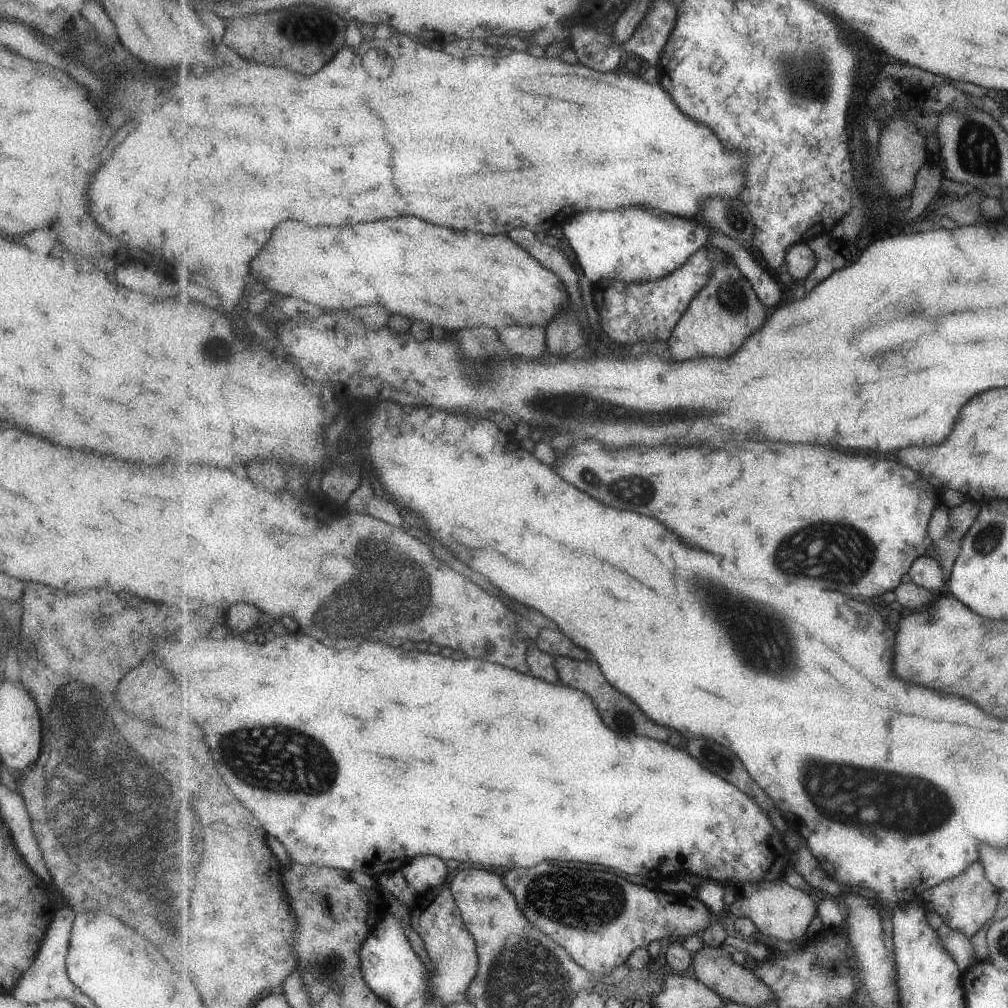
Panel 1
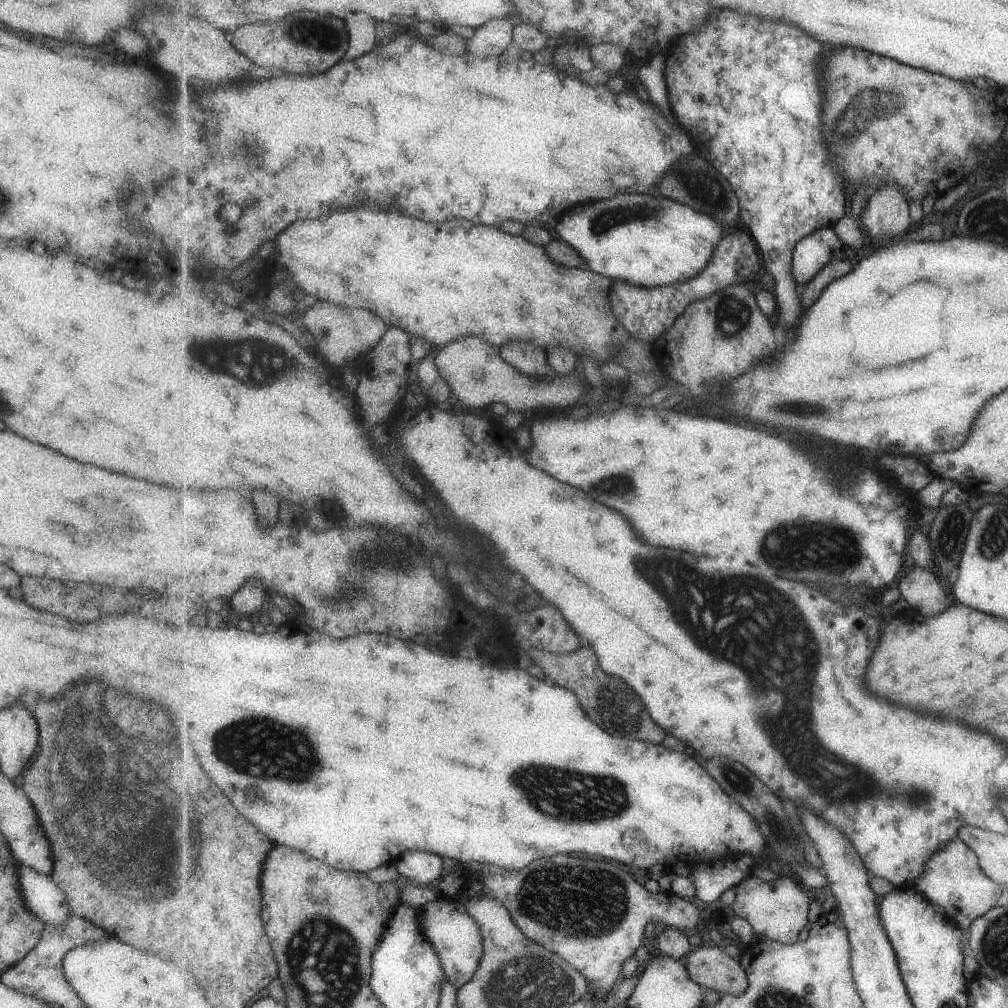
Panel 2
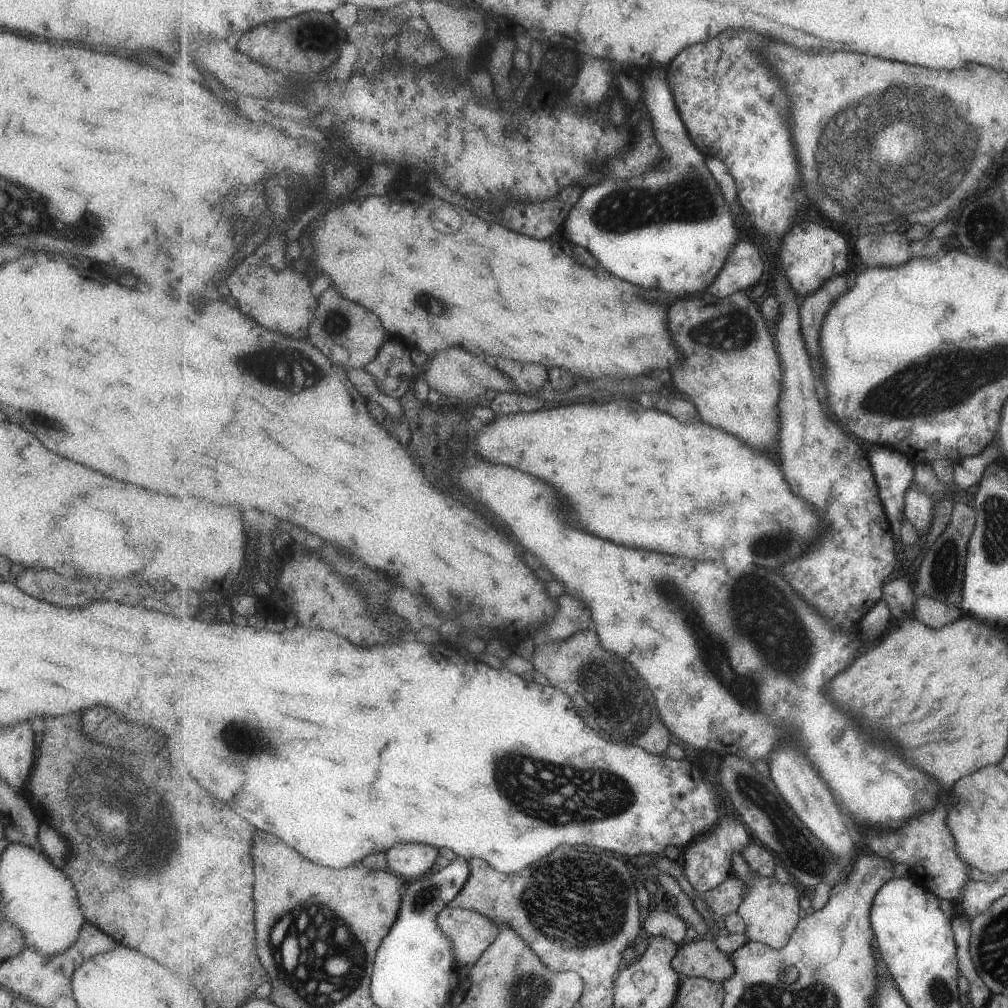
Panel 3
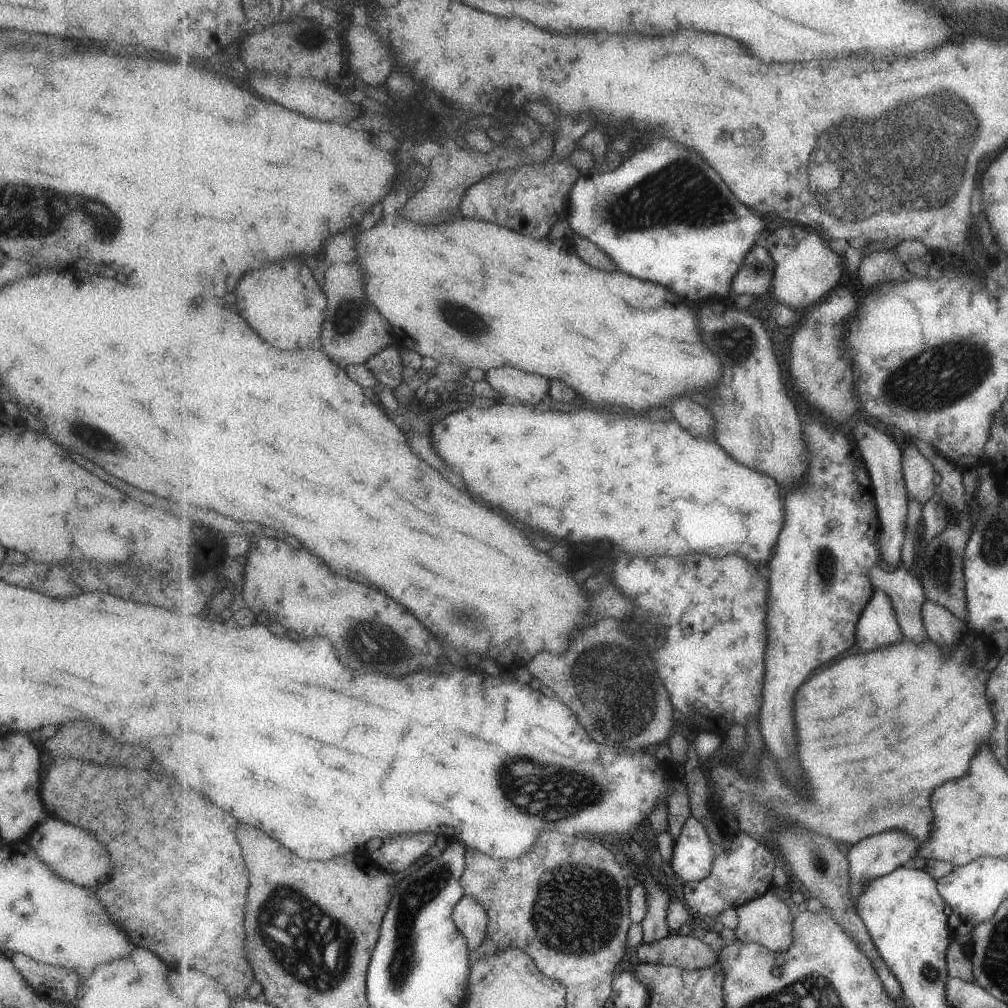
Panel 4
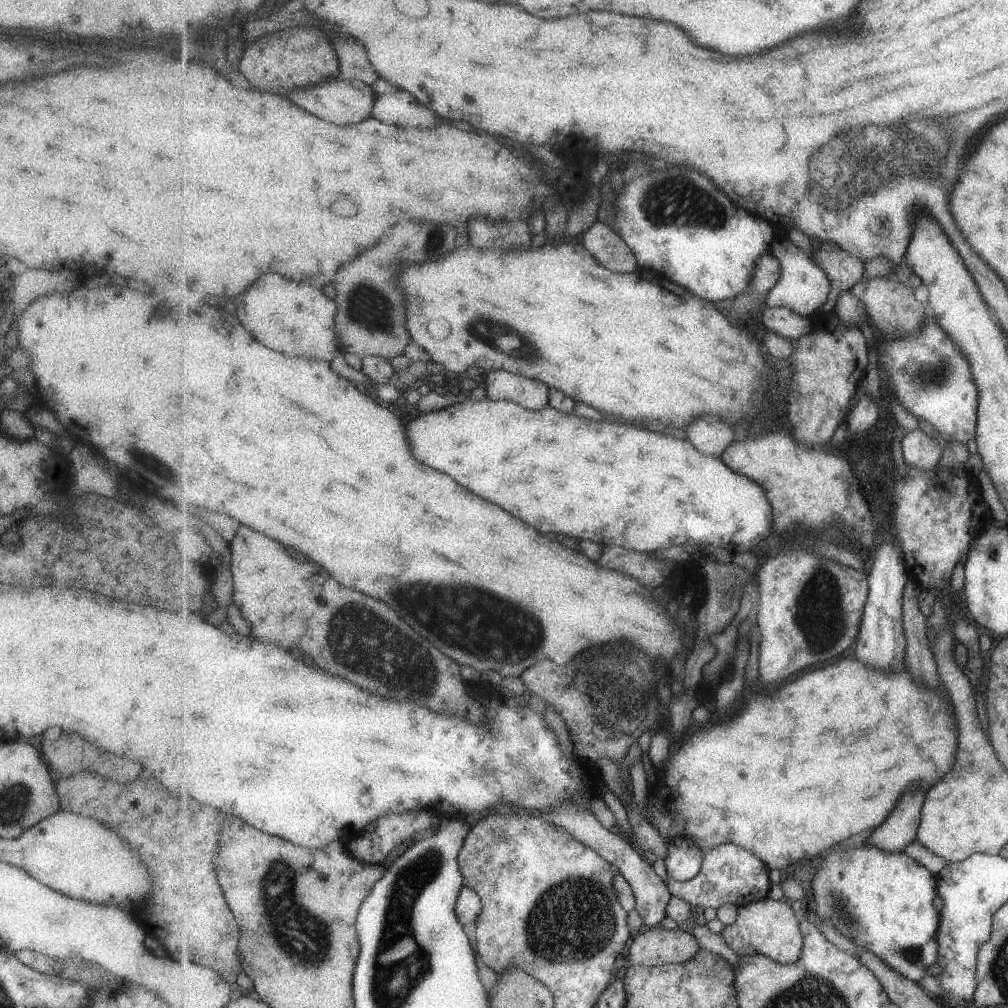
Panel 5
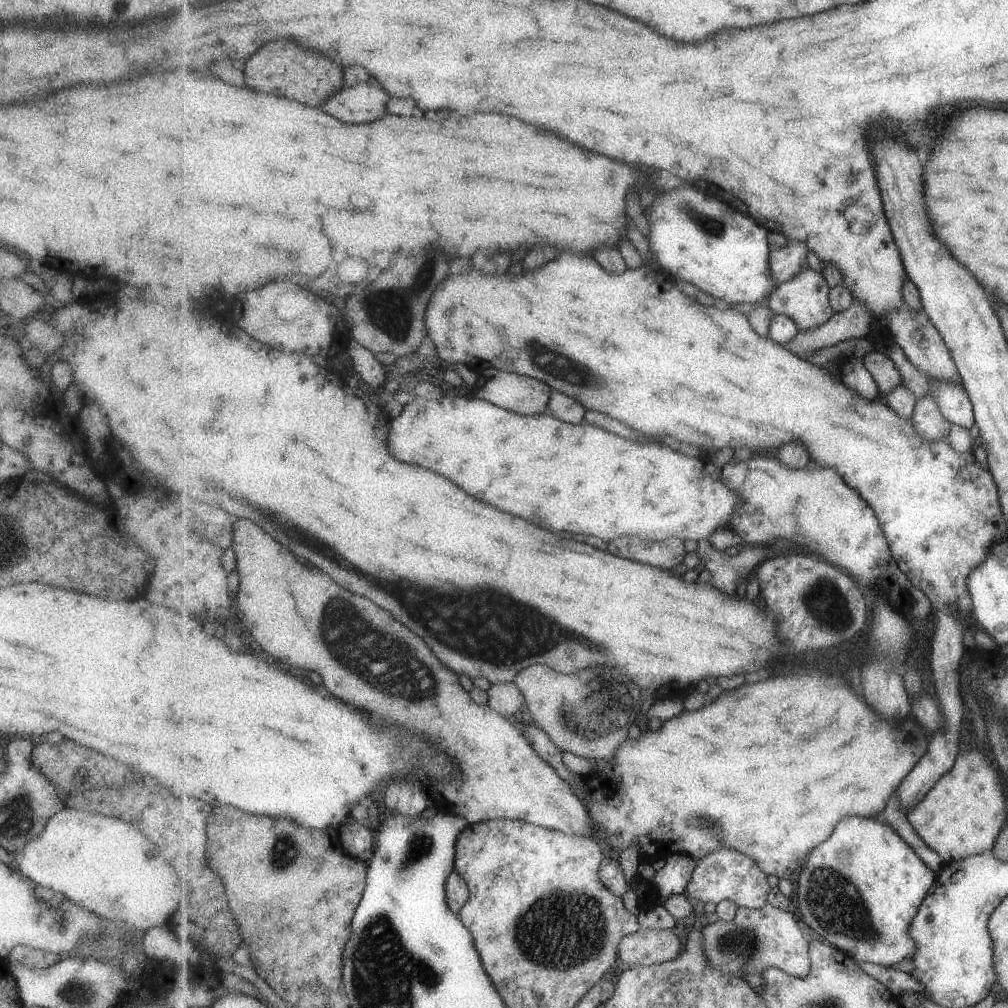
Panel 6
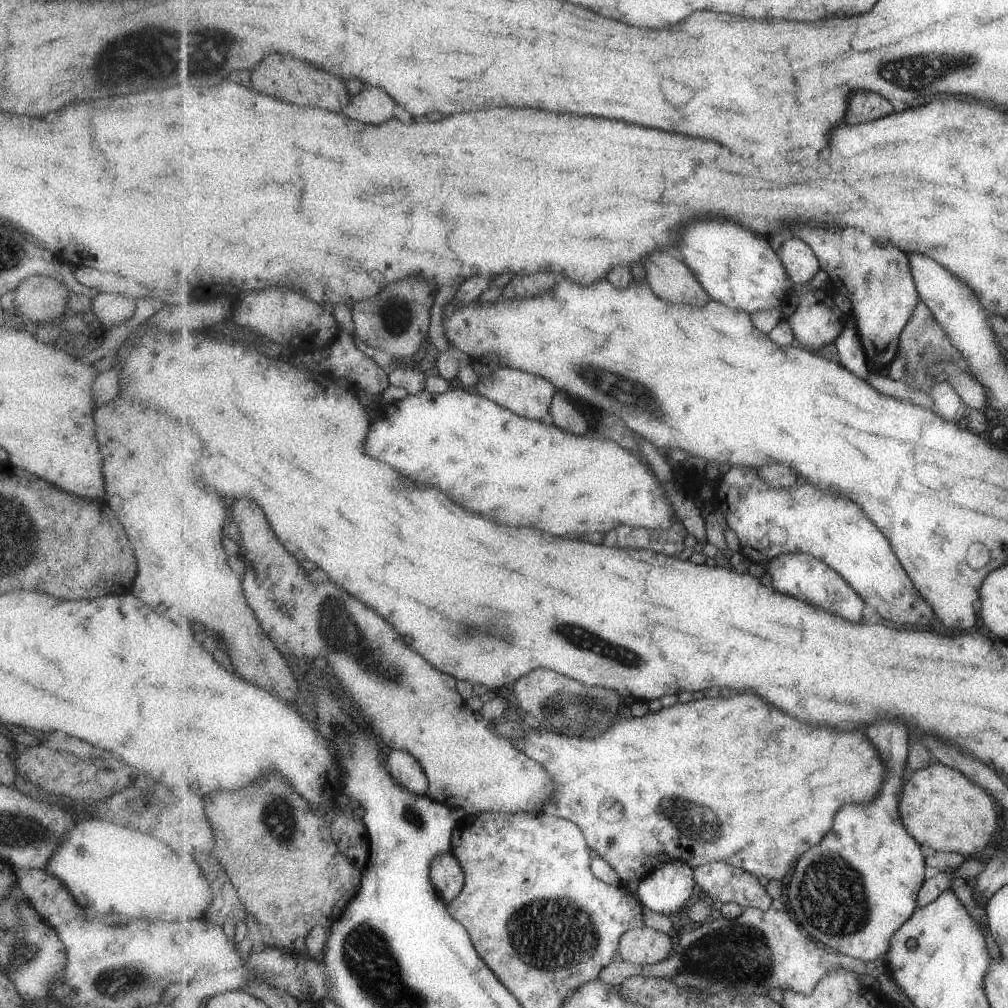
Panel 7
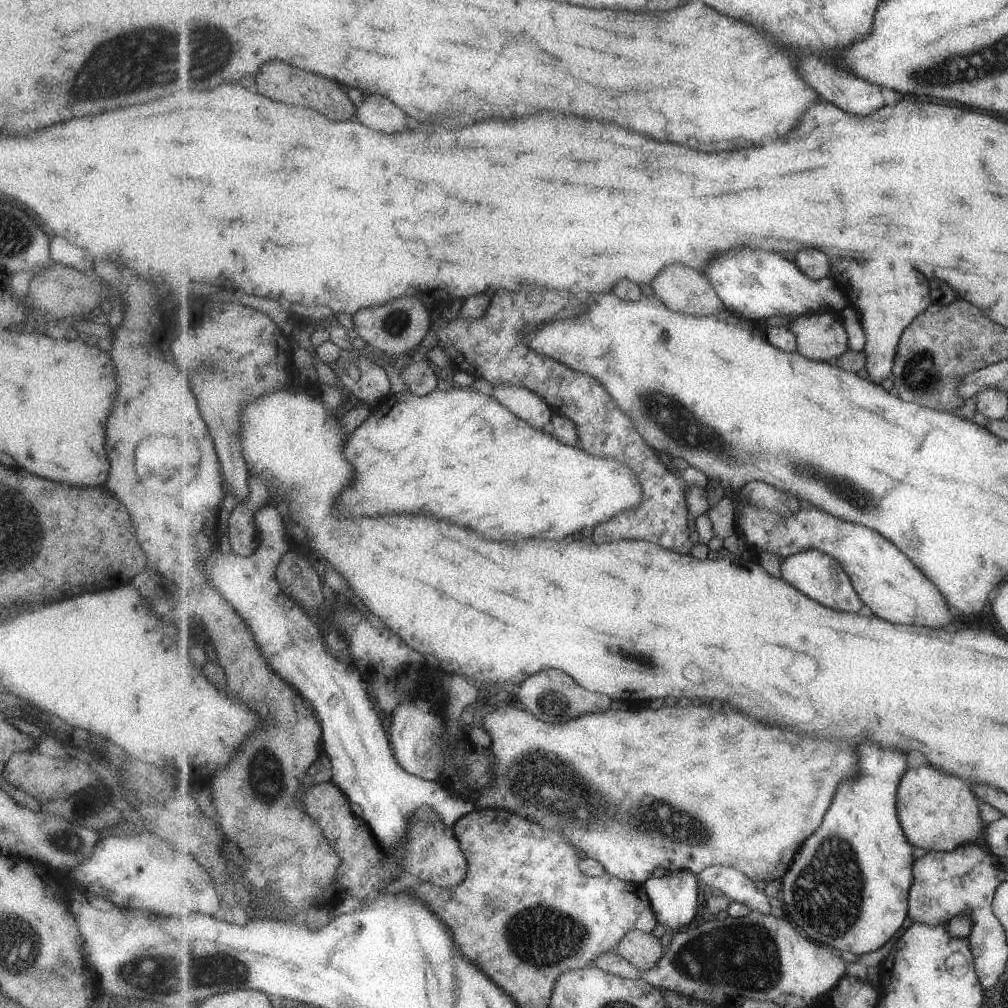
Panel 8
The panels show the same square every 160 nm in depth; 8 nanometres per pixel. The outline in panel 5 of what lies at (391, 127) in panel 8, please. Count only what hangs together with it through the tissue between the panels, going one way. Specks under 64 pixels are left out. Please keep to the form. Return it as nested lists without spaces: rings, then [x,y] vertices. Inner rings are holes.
[[[337,78],[332,79],[331,82],[319,83],[319,86],[297,89],[291,92],[289,98],[295,104],[303,106],[305,110],[311,110],[319,118],[335,122],[335,124],[341,124],[341,126],[357,124],[357,122],[363,122],[363,120],[371,118],[373,116],[373,104],[375,104],[375,92],[373,92],[371,85],[363,81],[344,83],[337,80]]]

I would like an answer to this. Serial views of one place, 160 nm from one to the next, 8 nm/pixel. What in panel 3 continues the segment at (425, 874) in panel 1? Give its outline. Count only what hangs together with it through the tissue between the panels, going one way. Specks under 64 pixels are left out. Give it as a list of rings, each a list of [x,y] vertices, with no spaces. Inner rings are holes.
[[[399,844],[393,846],[387,852],[387,868],[391,868],[393,873],[409,878],[419,878],[431,870],[439,856],[439,850],[436,846],[425,844]]]

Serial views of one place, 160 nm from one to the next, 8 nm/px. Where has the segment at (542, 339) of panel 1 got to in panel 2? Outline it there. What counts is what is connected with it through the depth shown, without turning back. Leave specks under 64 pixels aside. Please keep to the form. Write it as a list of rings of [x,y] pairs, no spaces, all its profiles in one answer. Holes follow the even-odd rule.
[[[511,342],[511,346],[503,346],[503,350],[499,350],[500,355],[509,363],[512,364],[517,370],[522,371],[524,374],[536,378],[543,378],[550,373],[547,352],[541,348],[535,348],[531,344],[525,342]]]

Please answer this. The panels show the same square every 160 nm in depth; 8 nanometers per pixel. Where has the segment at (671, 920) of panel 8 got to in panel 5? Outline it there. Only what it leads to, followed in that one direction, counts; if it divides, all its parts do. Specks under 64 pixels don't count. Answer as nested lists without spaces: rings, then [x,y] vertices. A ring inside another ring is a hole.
[[[677,836],[667,842],[668,855],[664,859],[666,872],[677,881],[686,881],[701,874],[706,853],[691,836]]]

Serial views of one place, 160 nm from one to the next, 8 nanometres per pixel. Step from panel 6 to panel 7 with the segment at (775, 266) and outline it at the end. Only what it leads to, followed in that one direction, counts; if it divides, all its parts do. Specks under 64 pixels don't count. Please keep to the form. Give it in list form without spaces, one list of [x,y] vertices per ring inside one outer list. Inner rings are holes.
[[[801,238],[785,240],[778,250],[778,255],[785,263],[788,273],[797,287],[811,282],[819,269],[822,269],[814,248],[807,242],[803,242]]]

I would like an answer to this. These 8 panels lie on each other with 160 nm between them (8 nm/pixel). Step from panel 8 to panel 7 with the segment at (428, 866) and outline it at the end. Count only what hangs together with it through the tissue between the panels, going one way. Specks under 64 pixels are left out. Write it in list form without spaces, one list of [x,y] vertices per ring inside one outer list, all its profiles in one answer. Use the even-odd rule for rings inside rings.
[[[454,850],[437,855],[431,861],[430,877],[447,903],[454,901],[466,884],[466,872]]]

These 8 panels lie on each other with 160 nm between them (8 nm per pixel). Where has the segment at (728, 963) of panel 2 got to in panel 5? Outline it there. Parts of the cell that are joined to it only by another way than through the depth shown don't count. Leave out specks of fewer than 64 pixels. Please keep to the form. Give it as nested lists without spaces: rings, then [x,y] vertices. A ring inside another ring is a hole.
[[[657,926],[657,928],[643,928],[632,939],[628,949],[628,962],[630,966],[661,966],[667,964],[685,964],[689,960],[693,960],[699,954],[699,942],[692,934],[687,934],[683,930],[665,930],[665,928]]]

